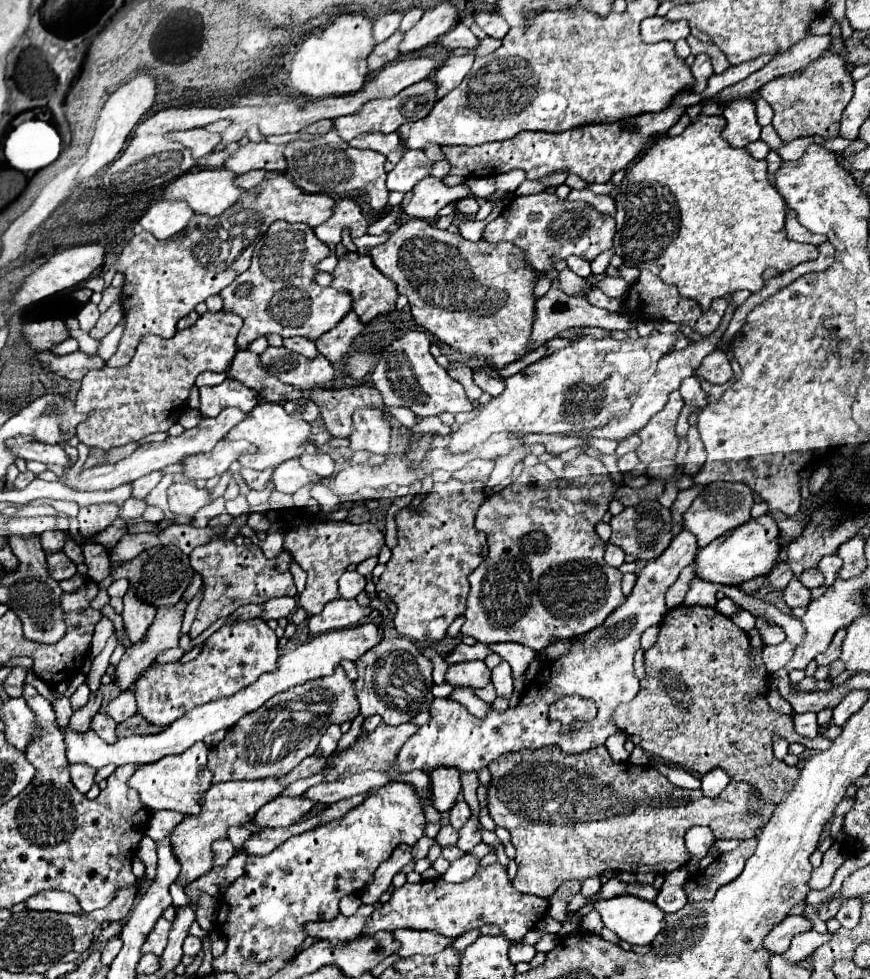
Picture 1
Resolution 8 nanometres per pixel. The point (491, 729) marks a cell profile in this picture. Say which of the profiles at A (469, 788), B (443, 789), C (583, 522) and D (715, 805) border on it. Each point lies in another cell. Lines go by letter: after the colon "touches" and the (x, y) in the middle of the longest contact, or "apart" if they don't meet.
A: touches (469, 771)
B: touches (447, 767)
C: touches (604, 621)
D: touches (542, 747)

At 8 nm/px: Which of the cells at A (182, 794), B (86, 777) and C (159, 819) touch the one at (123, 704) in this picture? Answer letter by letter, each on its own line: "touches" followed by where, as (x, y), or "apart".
A: apart
B: apart
C: apart

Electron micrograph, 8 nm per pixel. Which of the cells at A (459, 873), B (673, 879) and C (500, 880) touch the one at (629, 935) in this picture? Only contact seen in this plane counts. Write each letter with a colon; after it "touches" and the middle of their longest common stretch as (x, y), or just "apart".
A: apart
B: touches (659, 907)
C: apart

